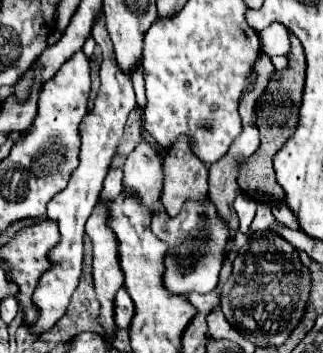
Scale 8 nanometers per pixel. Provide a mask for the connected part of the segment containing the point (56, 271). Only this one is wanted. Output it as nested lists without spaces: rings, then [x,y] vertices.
[[[101,17],[95,19],[91,35],[97,41],[97,45],[101,45],[101,49],[103,49],[101,89],[97,93],[93,111],[87,113],[87,117],[81,123],[81,141],[83,141],[81,143],[81,163],[73,171],[67,189],[61,191],[59,195],[55,195],[47,205],[47,219],[57,221],[61,237],[59,237],[57,247],[49,251],[51,267],[41,275],[41,279],[37,283],[37,289],[33,293],[33,303],[39,309],[39,317],[33,323],[27,323],[27,327],[35,337],[47,333],[65,315],[69,299],[71,299],[73,291],[77,289],[79,275],[81,275],[81,263],[83,263],[83,235],[85,235],[83,229],[85,229],[85,221],[89,219],[89,215],[91,215],[91,211],[93,211],[93,207],[99,199],[103,179],[109,171],[113,155],[117,153],[117,145],[119,145],[119,139],[123,135],[123,125],[127,121],[127,115],[137,105],[135,95],[133,95],[131,77],[129,77],[127,71],[121,71],[121,67],[117,67],[117,61],[113,59],[111,39],[109,39],[109,33],[105,31],[105,21]]]

